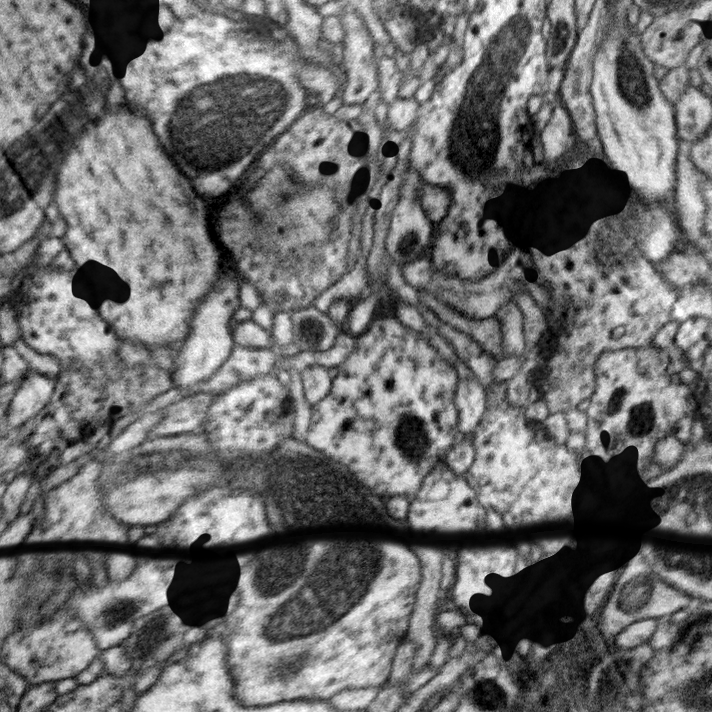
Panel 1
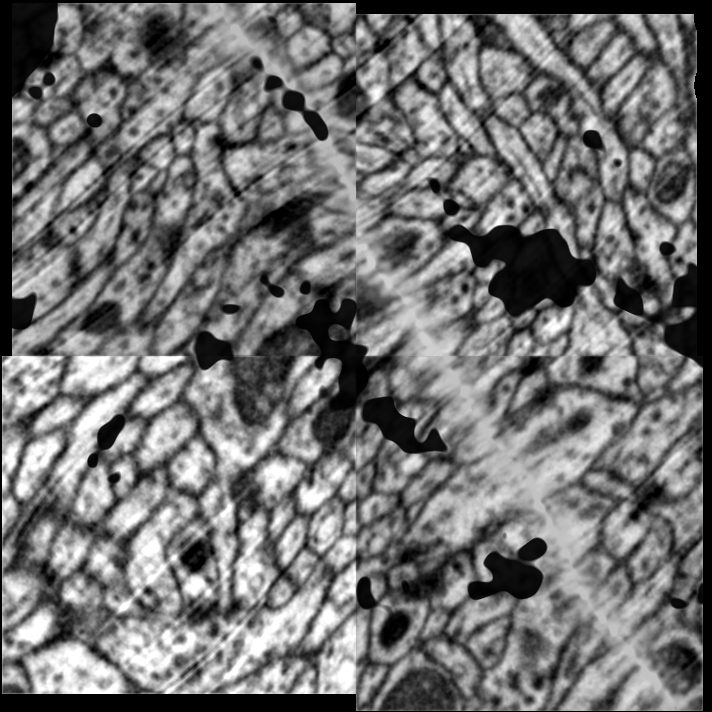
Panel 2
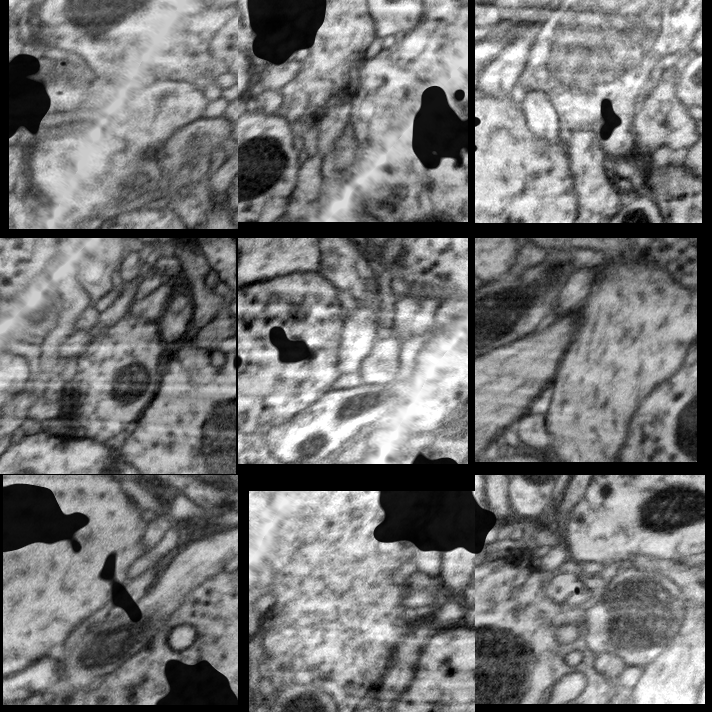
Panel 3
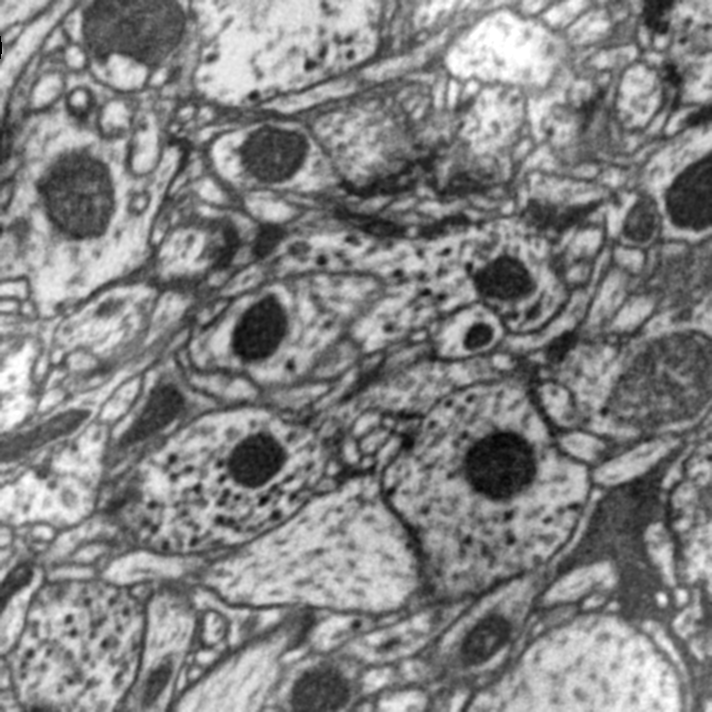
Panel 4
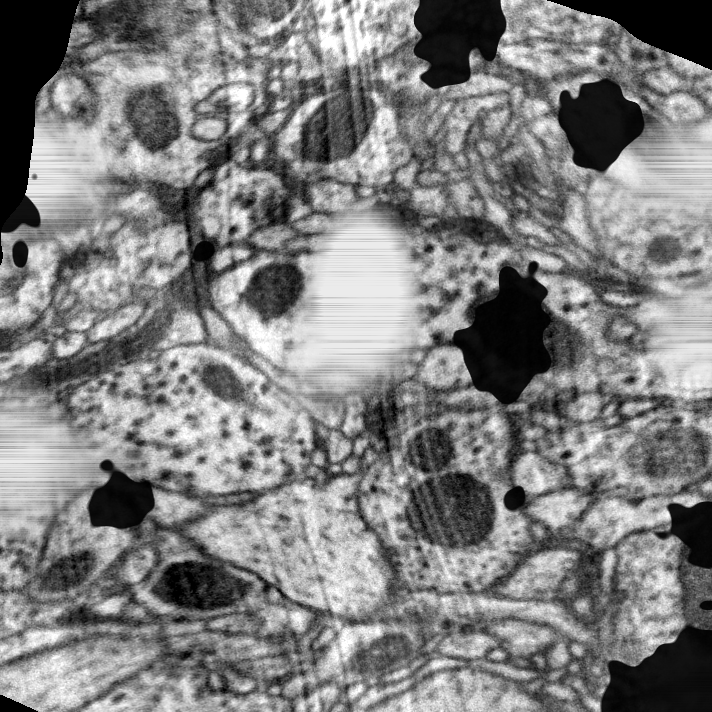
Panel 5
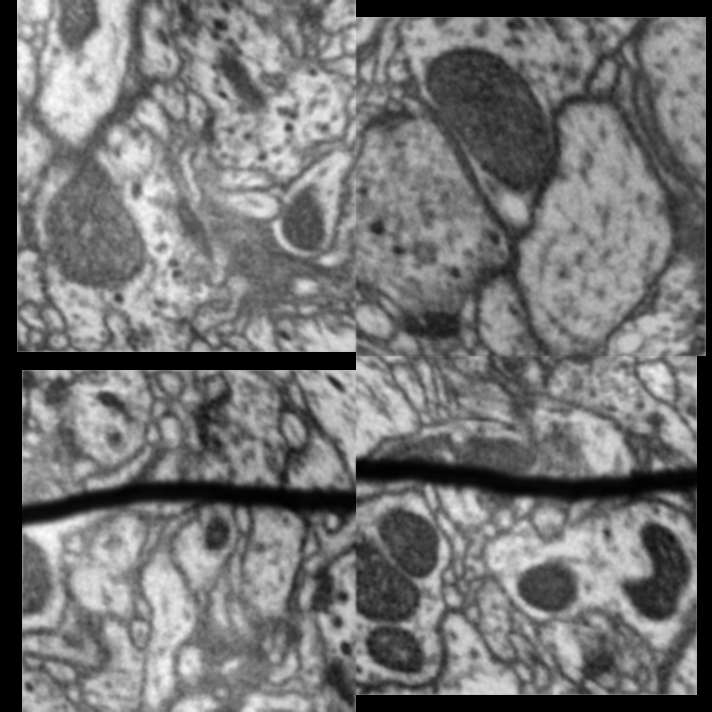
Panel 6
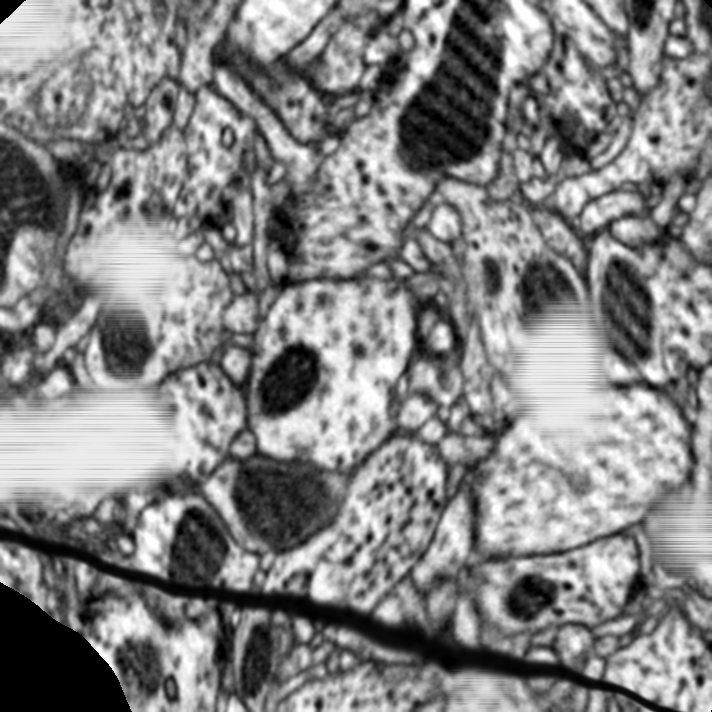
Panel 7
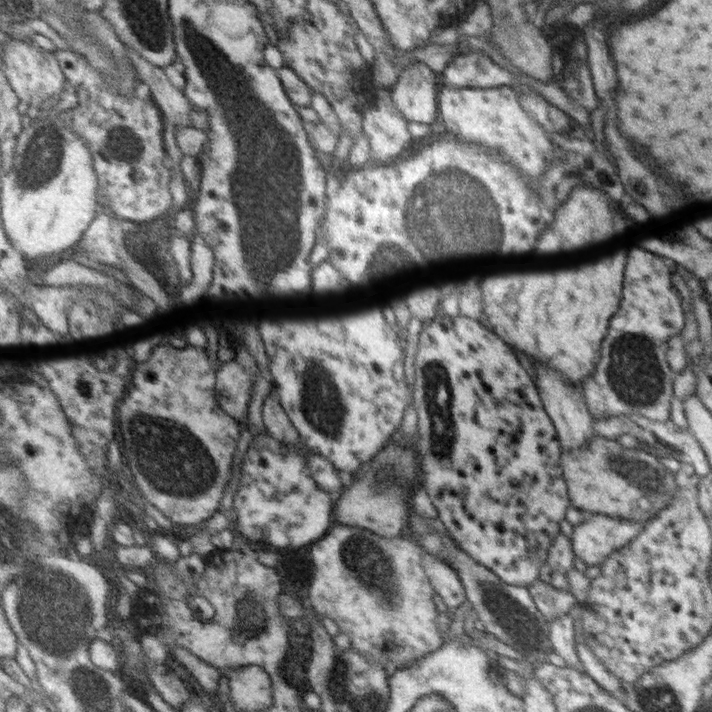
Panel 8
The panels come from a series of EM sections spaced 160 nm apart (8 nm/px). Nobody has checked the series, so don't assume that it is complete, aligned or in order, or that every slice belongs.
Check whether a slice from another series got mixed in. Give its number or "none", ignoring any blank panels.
2

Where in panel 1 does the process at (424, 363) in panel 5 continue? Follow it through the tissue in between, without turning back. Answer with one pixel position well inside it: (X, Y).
(408, 233)

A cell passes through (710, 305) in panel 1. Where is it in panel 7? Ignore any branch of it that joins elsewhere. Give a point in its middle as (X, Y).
(196, 72)

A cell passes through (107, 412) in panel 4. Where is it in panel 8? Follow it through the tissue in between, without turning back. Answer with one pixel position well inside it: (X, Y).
(448, 584)

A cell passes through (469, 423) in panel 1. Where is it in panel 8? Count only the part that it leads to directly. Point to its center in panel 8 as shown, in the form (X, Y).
(234, 387)

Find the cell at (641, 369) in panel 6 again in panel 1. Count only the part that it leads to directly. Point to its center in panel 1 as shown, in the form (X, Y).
(36, 389)

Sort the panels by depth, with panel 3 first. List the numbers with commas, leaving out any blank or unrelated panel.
3, 4, 5, 8, 7, 1, 6

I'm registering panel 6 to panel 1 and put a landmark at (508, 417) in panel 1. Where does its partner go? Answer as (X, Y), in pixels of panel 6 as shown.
(238, 396)

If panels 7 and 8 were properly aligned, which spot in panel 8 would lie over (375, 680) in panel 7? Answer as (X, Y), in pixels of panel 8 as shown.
(641, 571)

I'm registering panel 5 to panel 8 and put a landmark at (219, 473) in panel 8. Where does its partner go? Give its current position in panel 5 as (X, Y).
(293, 171)

